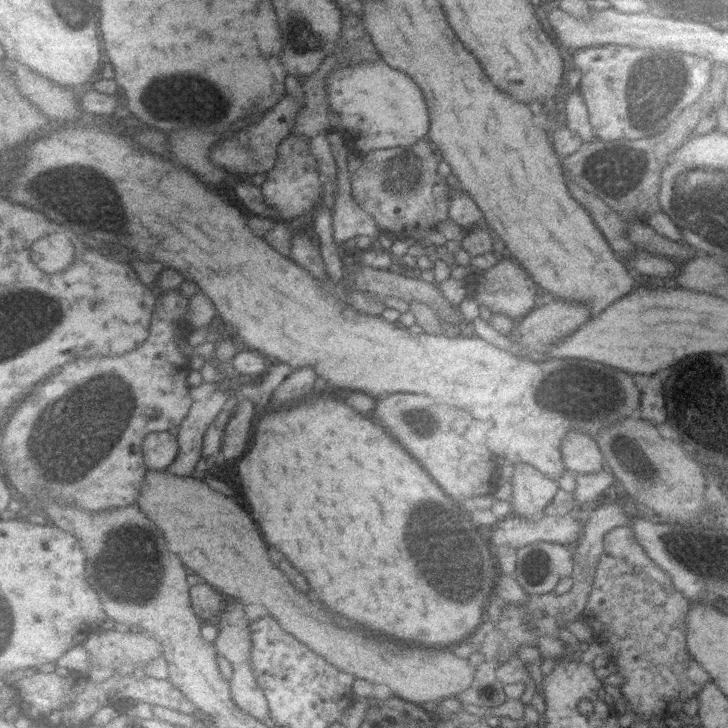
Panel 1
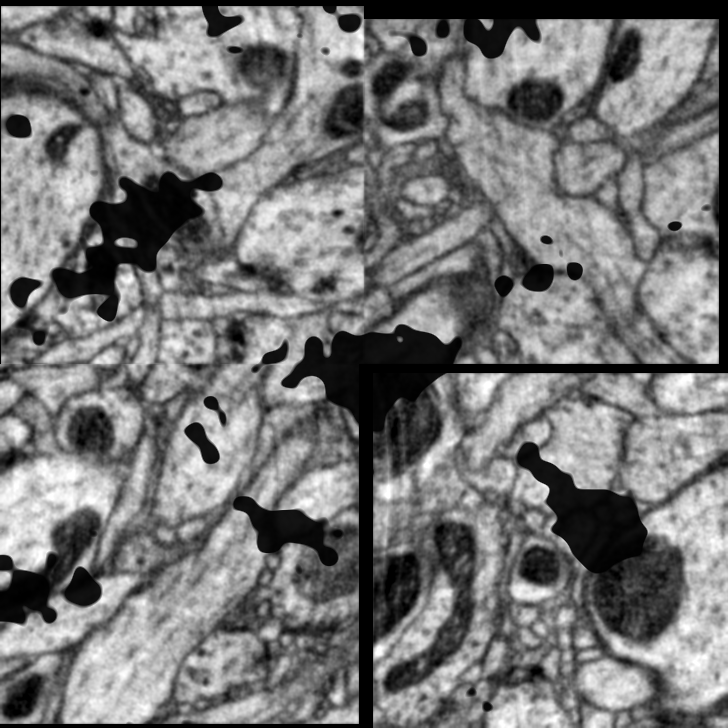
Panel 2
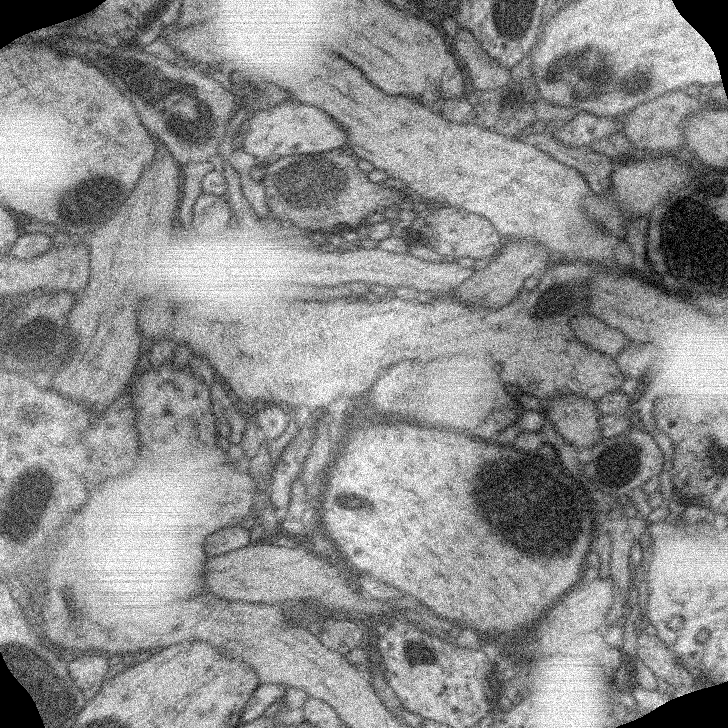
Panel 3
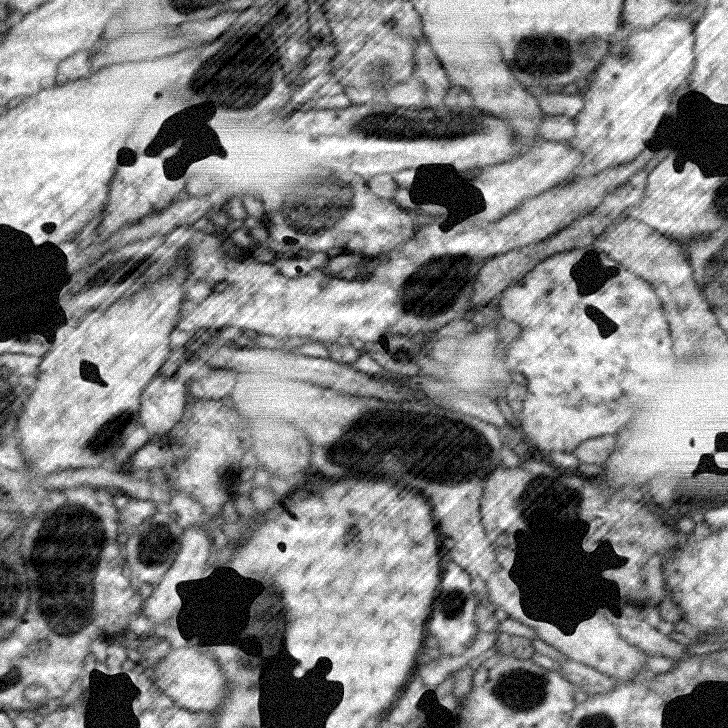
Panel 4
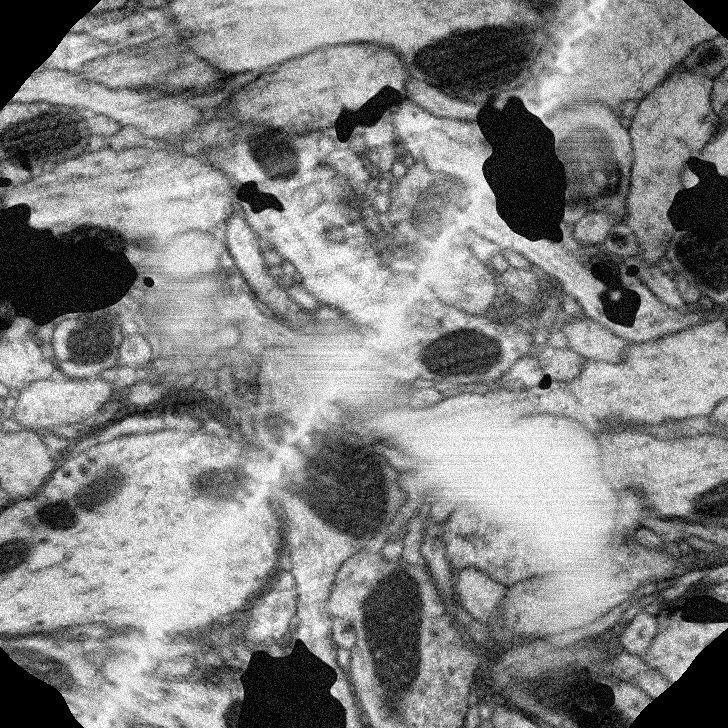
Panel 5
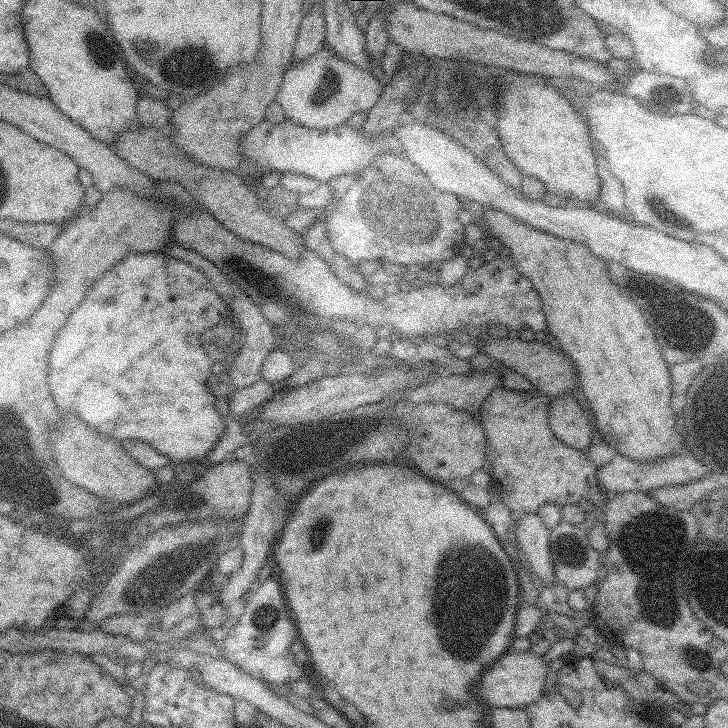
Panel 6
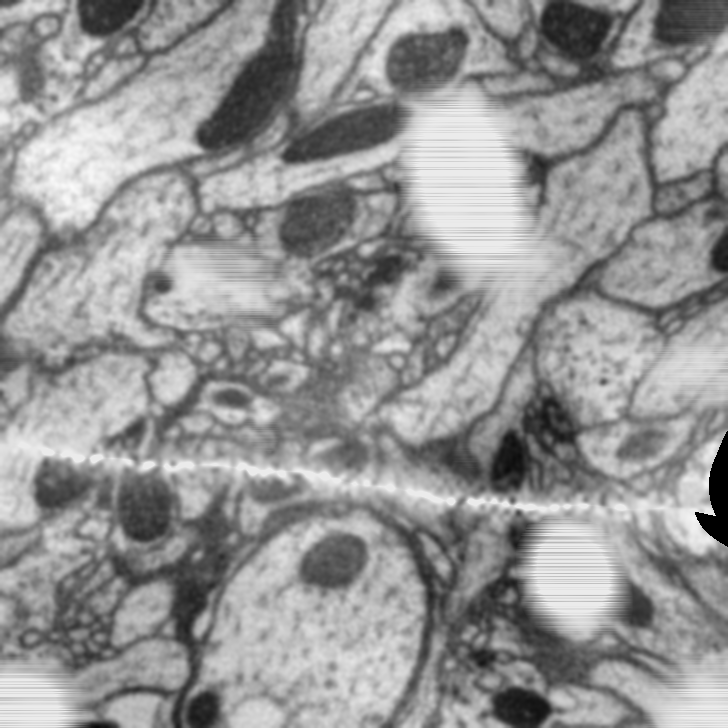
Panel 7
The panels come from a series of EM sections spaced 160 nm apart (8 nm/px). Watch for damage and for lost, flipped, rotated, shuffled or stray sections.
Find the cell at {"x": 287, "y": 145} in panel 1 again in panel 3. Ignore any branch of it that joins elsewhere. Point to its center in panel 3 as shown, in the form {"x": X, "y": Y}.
{"x": 211, "y": 216}

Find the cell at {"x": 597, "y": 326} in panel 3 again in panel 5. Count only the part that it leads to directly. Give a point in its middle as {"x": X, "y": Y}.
{"x": 194, "y": 254}

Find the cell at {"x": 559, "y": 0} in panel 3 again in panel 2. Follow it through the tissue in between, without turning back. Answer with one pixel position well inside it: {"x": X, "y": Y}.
{"x": 29, "y": 408}

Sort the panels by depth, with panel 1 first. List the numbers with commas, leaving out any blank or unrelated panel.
1, 3, 2, 6, 4, 5, 7

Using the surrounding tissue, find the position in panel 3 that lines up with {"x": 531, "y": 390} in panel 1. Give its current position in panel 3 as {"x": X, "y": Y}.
{"x": 528, "y": 307}

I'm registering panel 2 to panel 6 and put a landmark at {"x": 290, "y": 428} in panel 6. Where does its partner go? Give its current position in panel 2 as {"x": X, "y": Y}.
{"x": 84, "y": 65}

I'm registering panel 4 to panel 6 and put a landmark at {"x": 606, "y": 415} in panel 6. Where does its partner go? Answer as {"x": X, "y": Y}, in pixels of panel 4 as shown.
{"x": 118, "y": 405}

